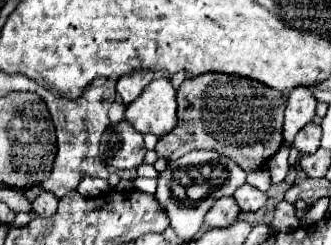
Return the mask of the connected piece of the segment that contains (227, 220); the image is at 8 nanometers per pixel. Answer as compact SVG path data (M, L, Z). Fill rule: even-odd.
M233 196L229 198L219 198L211 210L205 216L205 224L211 228L227 228L231 226L237 218L239 218L239 206L237 202L233 202Z

